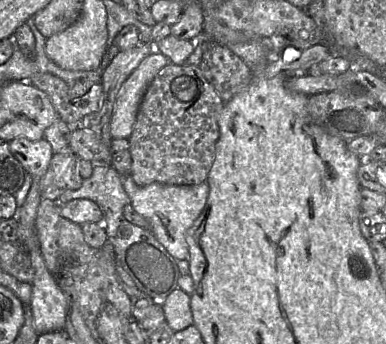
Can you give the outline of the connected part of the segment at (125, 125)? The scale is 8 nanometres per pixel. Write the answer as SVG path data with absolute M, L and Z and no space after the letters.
M154 50L124 81L116 96L110 120L112 138L129 139L149 84L157 73L169 63L170 61L164 54Z

